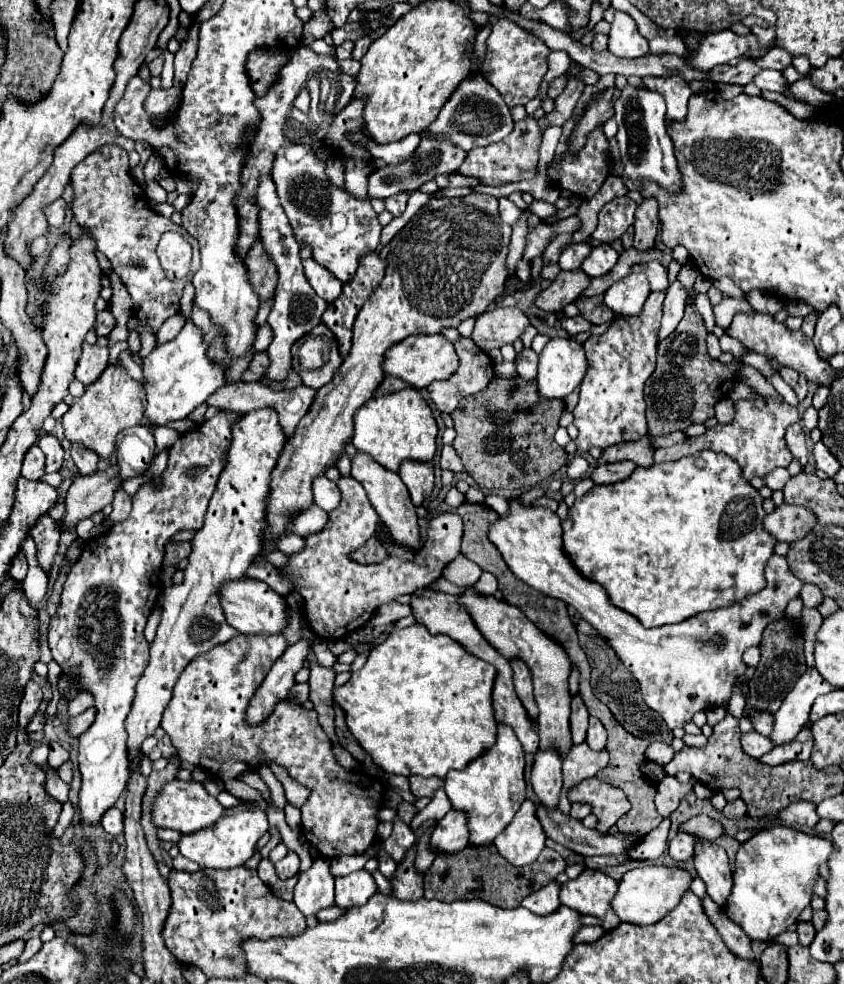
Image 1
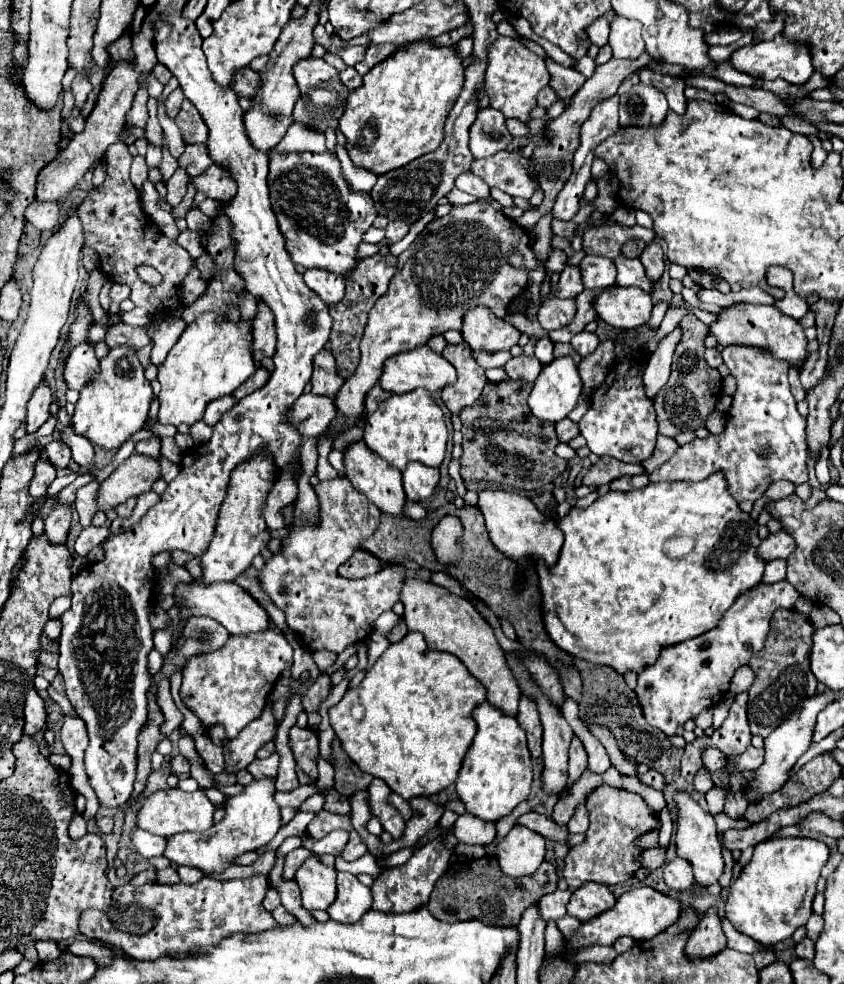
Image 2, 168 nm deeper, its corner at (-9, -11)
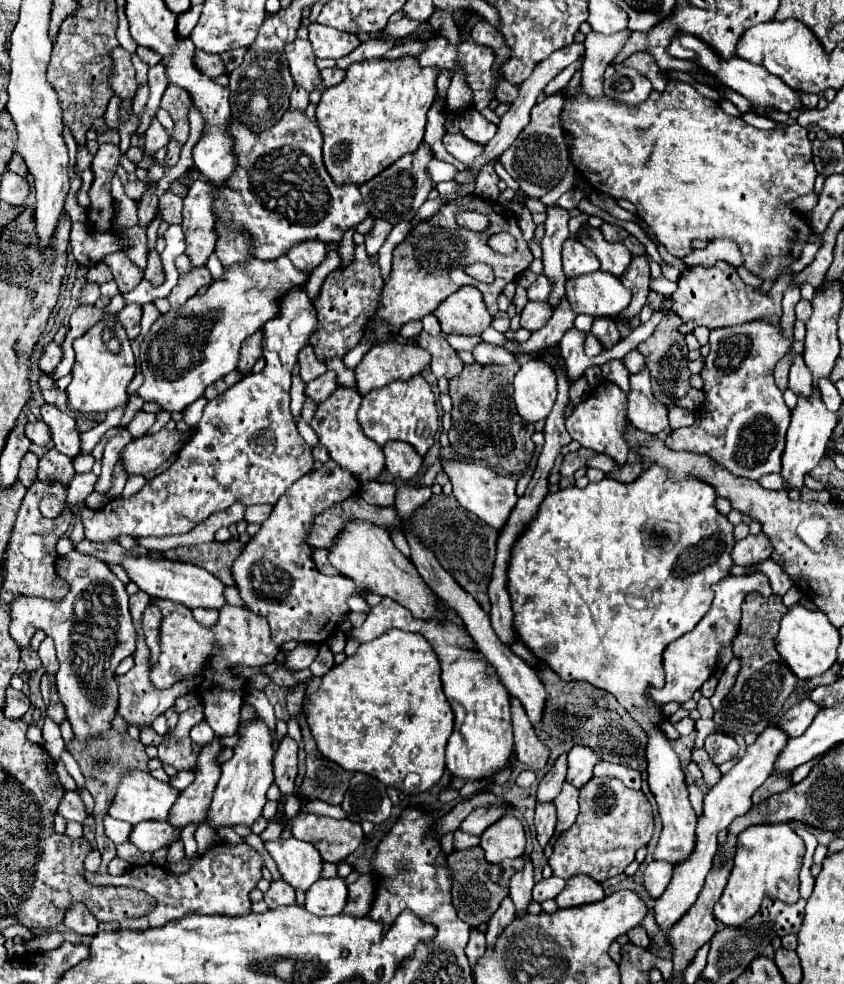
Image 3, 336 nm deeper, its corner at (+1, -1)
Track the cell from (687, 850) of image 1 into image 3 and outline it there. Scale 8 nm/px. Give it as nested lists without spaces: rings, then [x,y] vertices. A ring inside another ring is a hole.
[[[653,860],[647,864],[647,868],[643,872],[645,874],[643,880],[645,880],[645,886],[651,896],[659,898],[665,892],[665,888],[671,882],[671,870],[673,870],[673,864],[669,864],[669,862],[655,862]]]

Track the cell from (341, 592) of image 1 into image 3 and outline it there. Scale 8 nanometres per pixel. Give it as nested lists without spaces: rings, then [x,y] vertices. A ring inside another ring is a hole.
[[[333,460],[325,462],[321,470],[311,470],[299,482],[287,488],[287,492],[279,498],[275,504],[271,516],[261,524],[261,530],[249,540],[249,544],[243,548],[241,556],[233,562],[233,578],[239,586],[241,598],[245,600],[247,610],[267,618],[271,628],[271,638],[277,646],[283,646],[289,640],[297,642],[311,642],[311,644],[323,644],[339,626],[341,616],[349,612],[347,600],[351,596],[367,596],[369,590],[365,586],[359,586],[351,582],[351,578],[337,574],[337,576],[325,576],[317,570],[313,558],[311,558],[311,546],[307,546],[307,534],[313,526],[313,520],[319,512],[327,510],[329,506],[335,506],[337,502],[343,502],[351,496],[357,496],[361,490],[361,484],[341,466],[337,466]]]

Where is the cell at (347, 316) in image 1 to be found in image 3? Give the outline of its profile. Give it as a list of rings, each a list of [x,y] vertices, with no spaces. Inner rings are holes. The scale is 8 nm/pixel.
[[[365,244],[355,246],[353,260],[349,262],[349,266],[341,270],[339,268],[333,270],[325,278],[319,296],[313,300],[319,316],[319,324],[317,324],[317,332],[309,340],[321,362],[329,358],[343,358],[351,348],[359,344],[363,336],[363,328],[377,308],[381,288],[383,288],[383,278],[381,278],[381,268],[377,264],[377,256],[369,256]]]

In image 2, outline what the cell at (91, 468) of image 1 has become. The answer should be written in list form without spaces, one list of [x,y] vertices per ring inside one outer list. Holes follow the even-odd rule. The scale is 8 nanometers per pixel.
[[[65,426],[61,430],[61,440],[71,448],[71,458],[79,466],[83,466],[87,470],[91,470],[95,466],[95,462],[93,462],[93,444],[85,436],[79,436],[79,434],[75,434],[75,430],[71,426]]]

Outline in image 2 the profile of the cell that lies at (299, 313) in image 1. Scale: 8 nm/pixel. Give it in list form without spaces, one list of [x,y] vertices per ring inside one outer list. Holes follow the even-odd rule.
[[[157,16],[155,18],[155,28],[157,34],[153,38],[155,54],[157,60],[169,68],[169,72],[179,80],[179,86],[185,94],[185,98],[195,104],[195,108],[201,112],[207,128],[209,128],[209,140],[207,140],[207,152],[213,164],[225,168],[229,176],[237,182],[237,194],[235,198],[227,204],[225,216],[231,222],[231,234],[233,234],[233,244],[235,248],[235,260],[233,268],[235,272],[243,278],[245,290],[253,294],[257,300],[265,300],[269,310],[275,316],[275,328],[277,328],[277,352],[273,356],[275,370],[269,378],[269,382],[255,390],[253,394],[245,396],[243,400],[235,402],[231,410],[227,410],[221,420],[213,426],[213,436],[209,442],[195,446],[183,454],[181,460],[181,472],[179,476],[167,486],[167,490],[161,494],[159,504],[155,504],[137,524],[133,524],[129,530],[109,536],[103,542],[105,548],[105,560],[97,564],[87,564],[81,568],[77,576],[71,580],[71,608],[61,616],[61,638],[59,638],[59,672],[65,678],[67,686],[67,698],[77,712],[77,716],[85,722],[87,734],[89,734],[89,746],[85,750],[85,770],[89,774],[89,784],[93,786],[99,804],[105,808],[119,808],[131,798],[133,792],[133,782],[135,782],[135,766],[137,766],[137,734],[141,732],[143,724],[147,722],[147,690],[151,686],[151,674],[147,670],[147,654],[153,650],[153,630],[149,624],[149,606],[151,606],[151,586],[153,586],[153,572],[155,568],[151,566],[151,558],[157,552],[173,552],[173,550],[183,550],[189,552],[191,556],[201,556],[209,542],[213,540],[215,524],[217,524],[217,514],[219,508],[227,496],[229,488],[229,478],[231,472],[237,464],[251,460],[253,456],[259,456],[265,450],[273,456],[273,462],[277,466],[277,472],[285,472],[293,462],[299,462],[299,446],[301,446],[301,434],[299,430],[287,420],[289,408],[295,404],[295,400],[303,394],[305,384],[311,378],[311,364],[313,358],[319,350],[325,348],[325,342],[329,340],[331,332],[331,316],[327,312],[327,304],[307,288],[303,282],[303,276],[295,270],[295,264],[289,260],[289,254],[285,252],[285,240],[277,228],[277,218],[273,216],[273,210],[269,208],[269,188],[267,188],[267,152],[255,150],[247,138],[245,126],[243,126],[243,110],[237,102],[237,94],[221,86],[213,80],[213,74],[207,68],[205,54],[201,50],[201,36],[199,30],[191,20],[185,20],[181,16]]]

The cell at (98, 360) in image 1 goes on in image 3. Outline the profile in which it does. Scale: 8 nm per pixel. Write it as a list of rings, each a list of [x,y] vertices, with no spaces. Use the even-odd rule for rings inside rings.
[[[51,342],[45,346],[43,350],[43,356],[39,360],[39,368],[45,372],[45,374],[53,374],[57,364],[61,362],[63,358],[63,344],[57,344],[57,342]]]

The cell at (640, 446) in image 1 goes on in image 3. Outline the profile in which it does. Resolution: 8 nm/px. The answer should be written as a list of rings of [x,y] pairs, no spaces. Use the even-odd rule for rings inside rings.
[[[579,448],[577,452],[573,454],[567,454],[565,460],[563,460],[563,466],[561,466],[561,476],[573,476],[575,470],[579,468],[587,468],[587,462],[597,456],[593,450],[587,450],[587,448]]]

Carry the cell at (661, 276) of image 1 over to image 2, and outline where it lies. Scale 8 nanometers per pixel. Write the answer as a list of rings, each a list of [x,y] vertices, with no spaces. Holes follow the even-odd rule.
[[[617,256],[615,260],[617,266],[617,286],[637,286],[645,292],[653,292],[653,284],[651,280],[645,276],[645,268],[639,262],[639,258],[625,258],[625,256]]]

